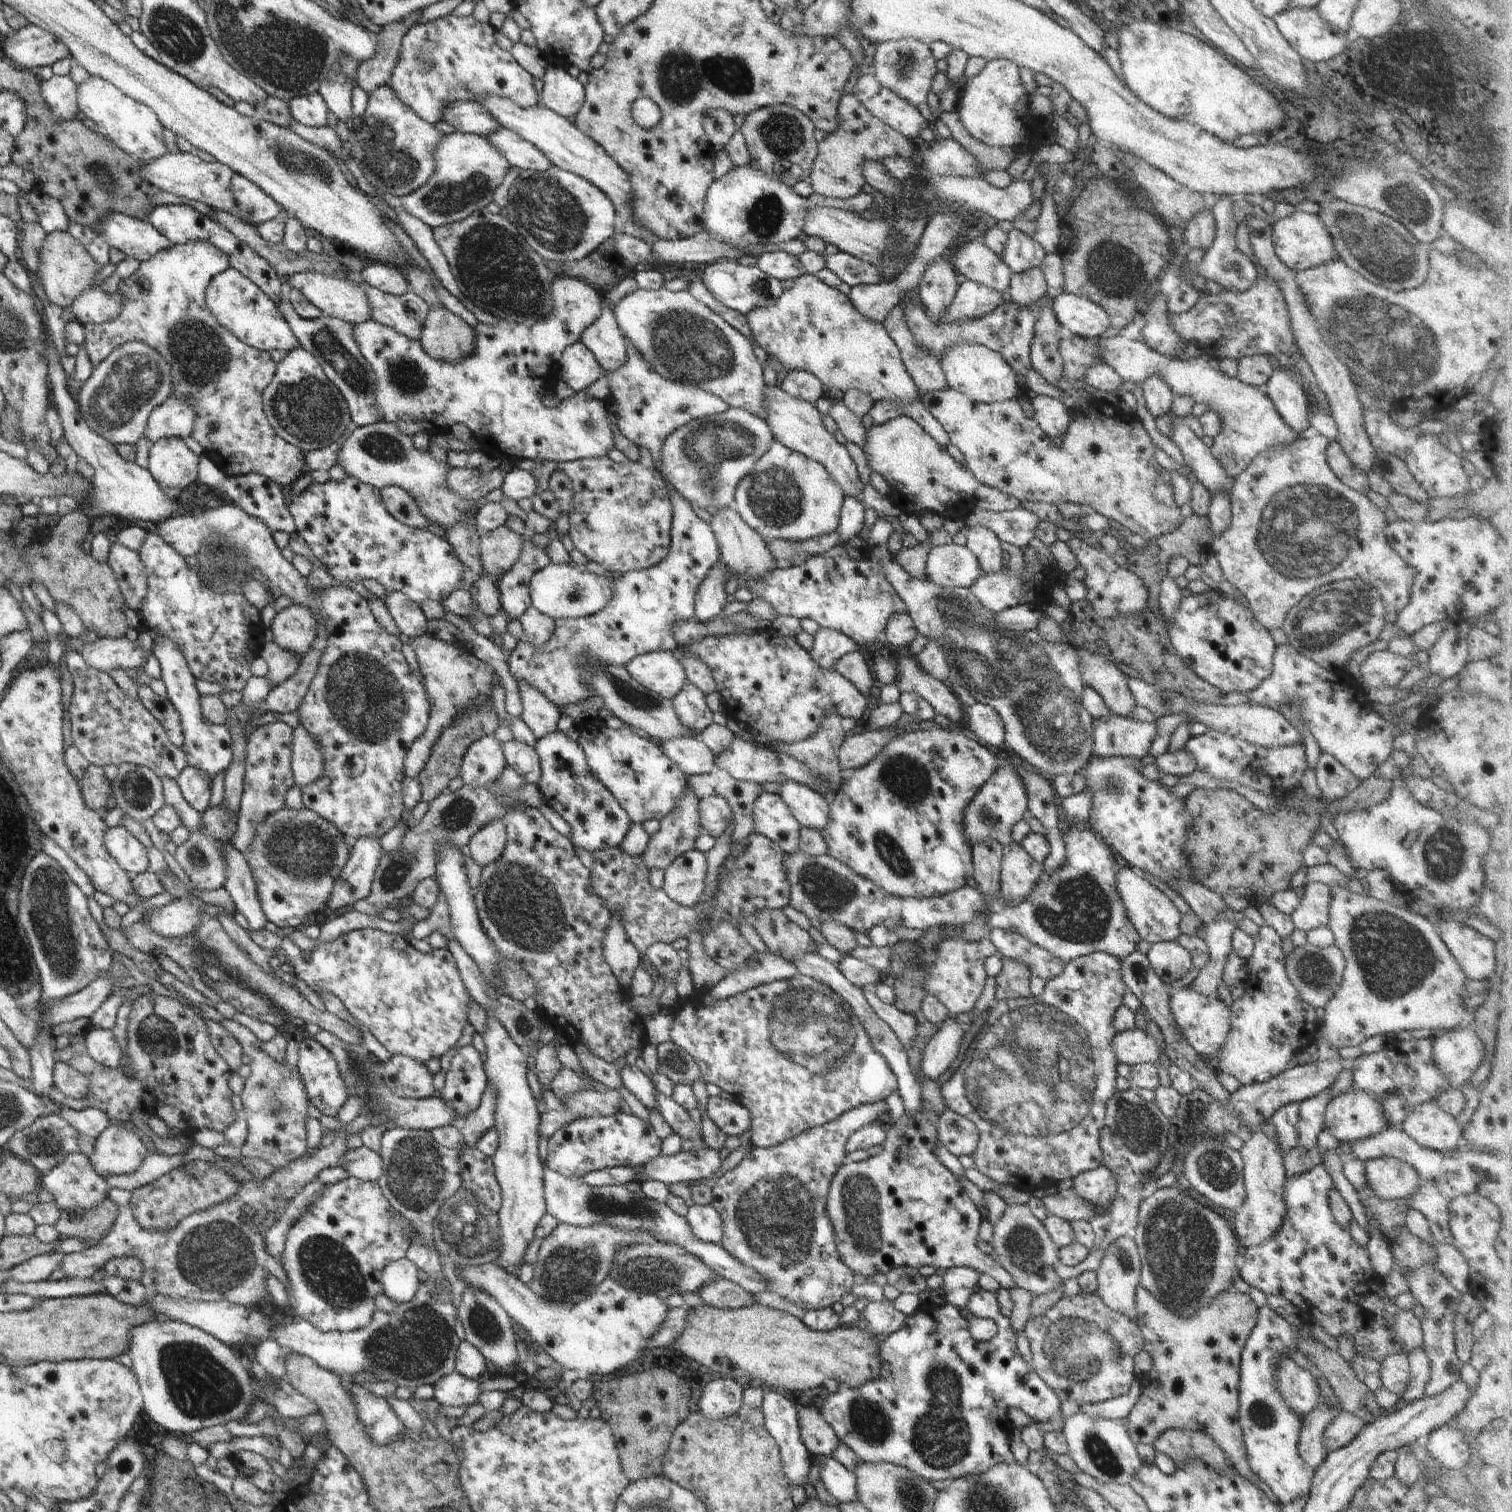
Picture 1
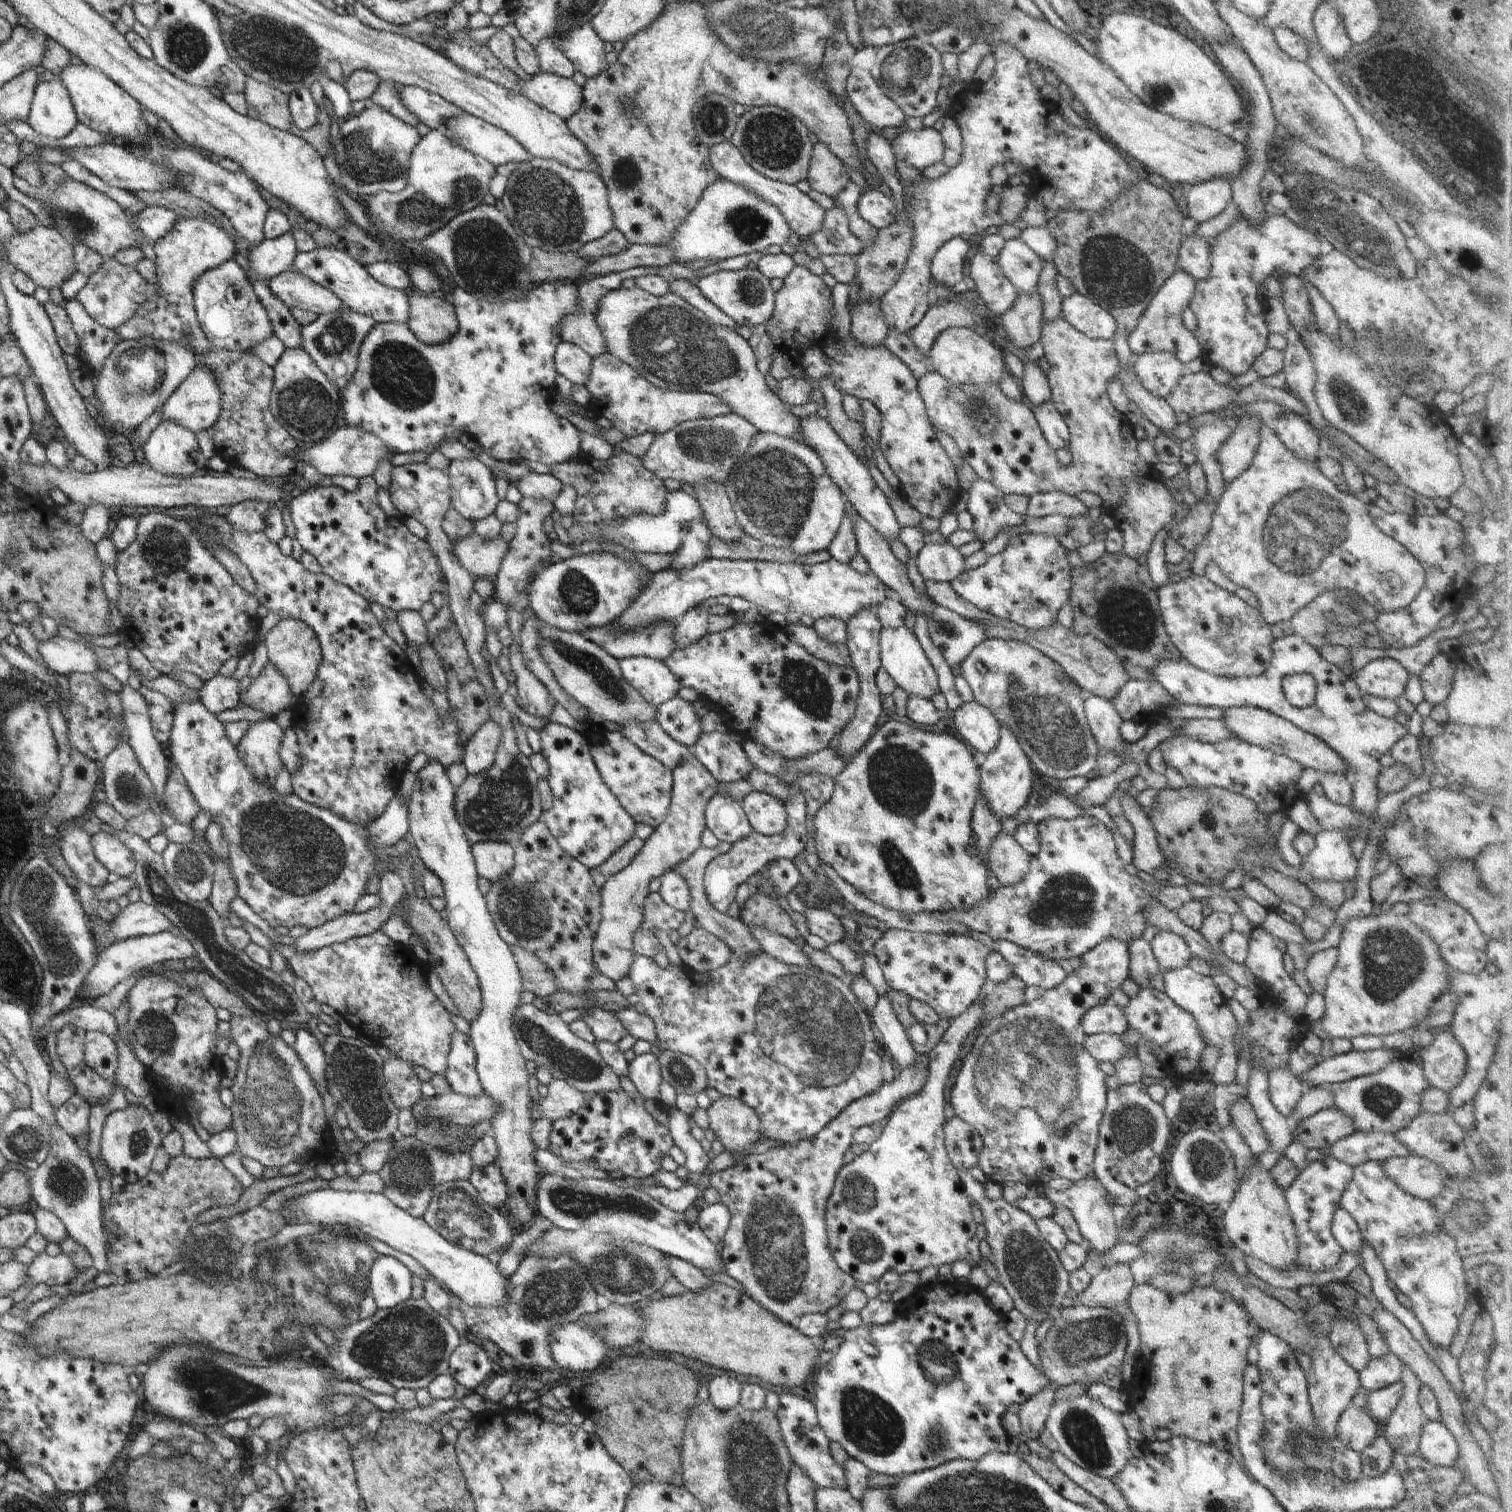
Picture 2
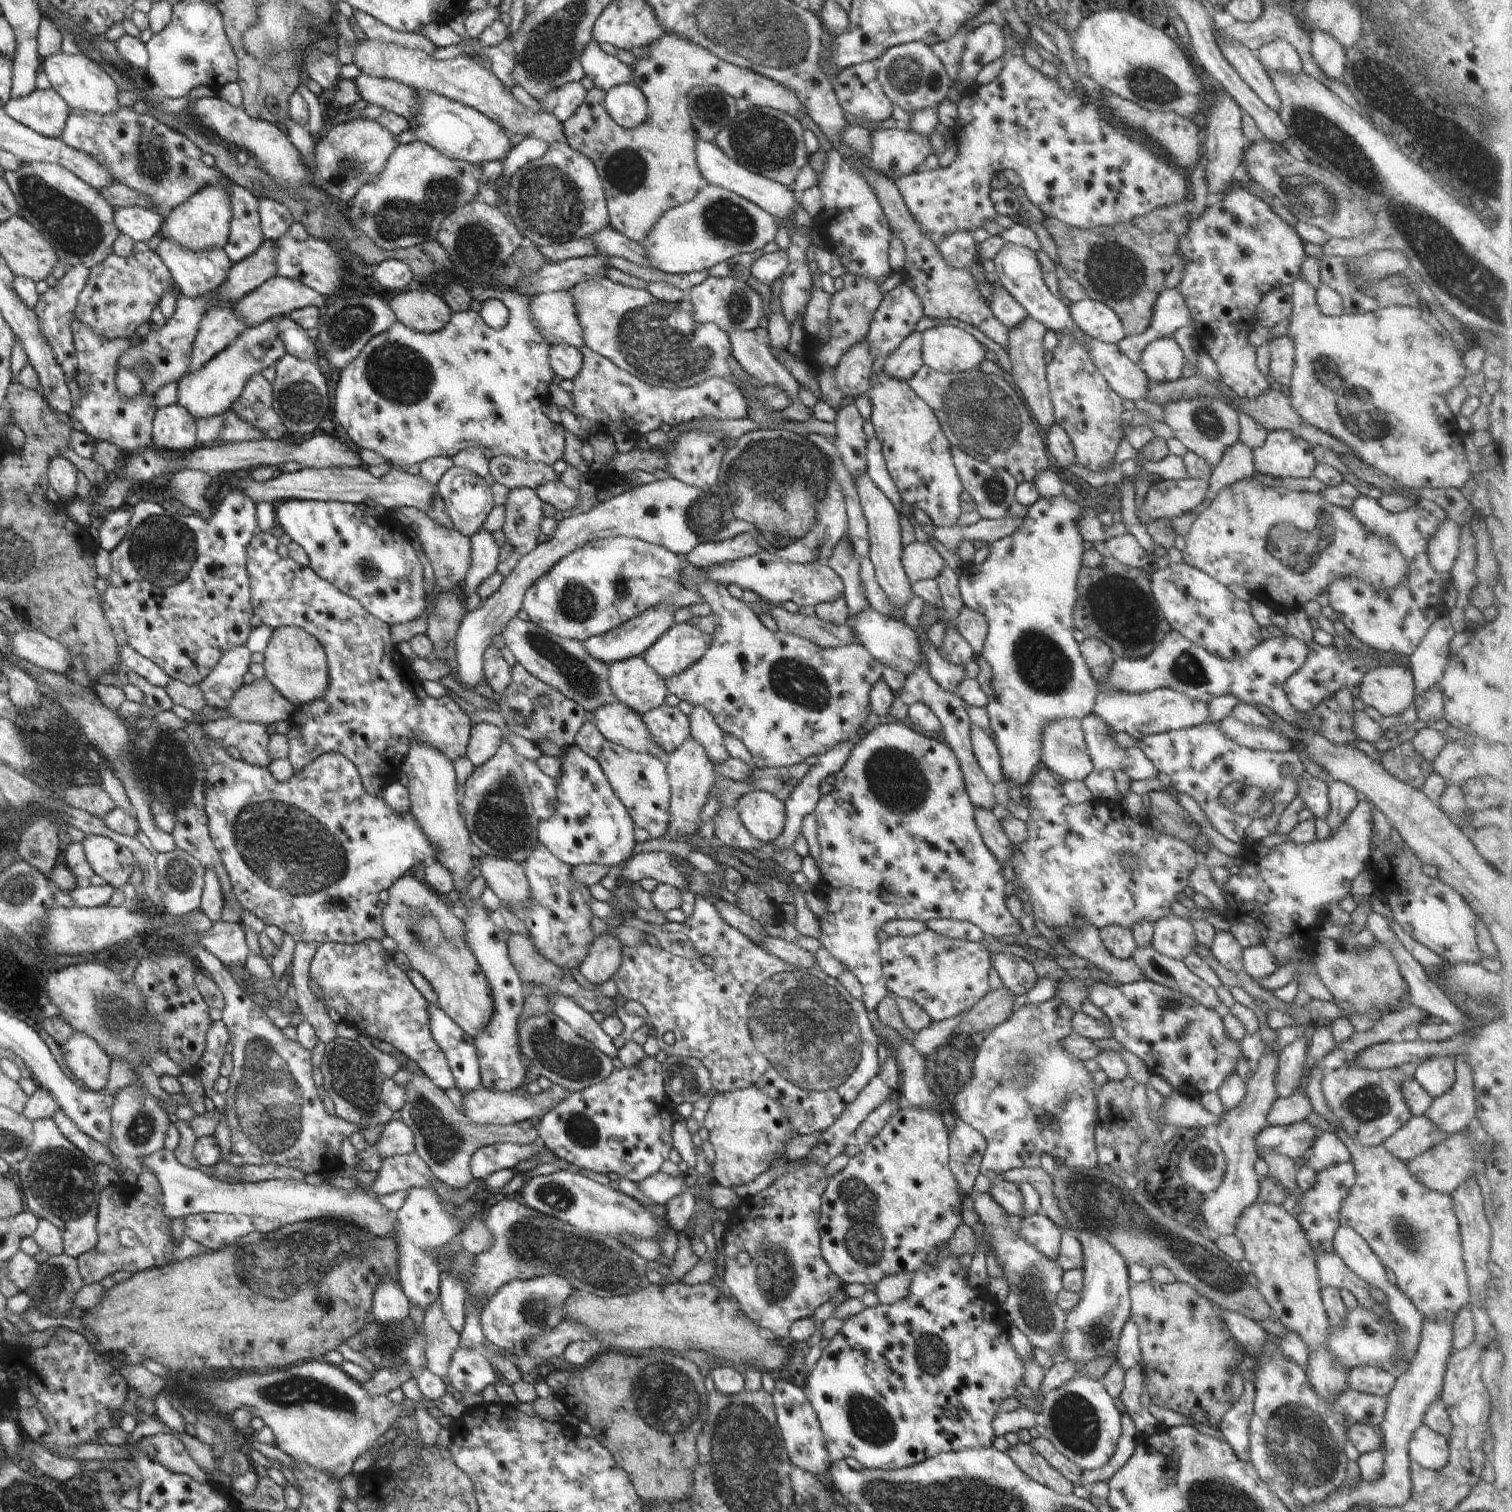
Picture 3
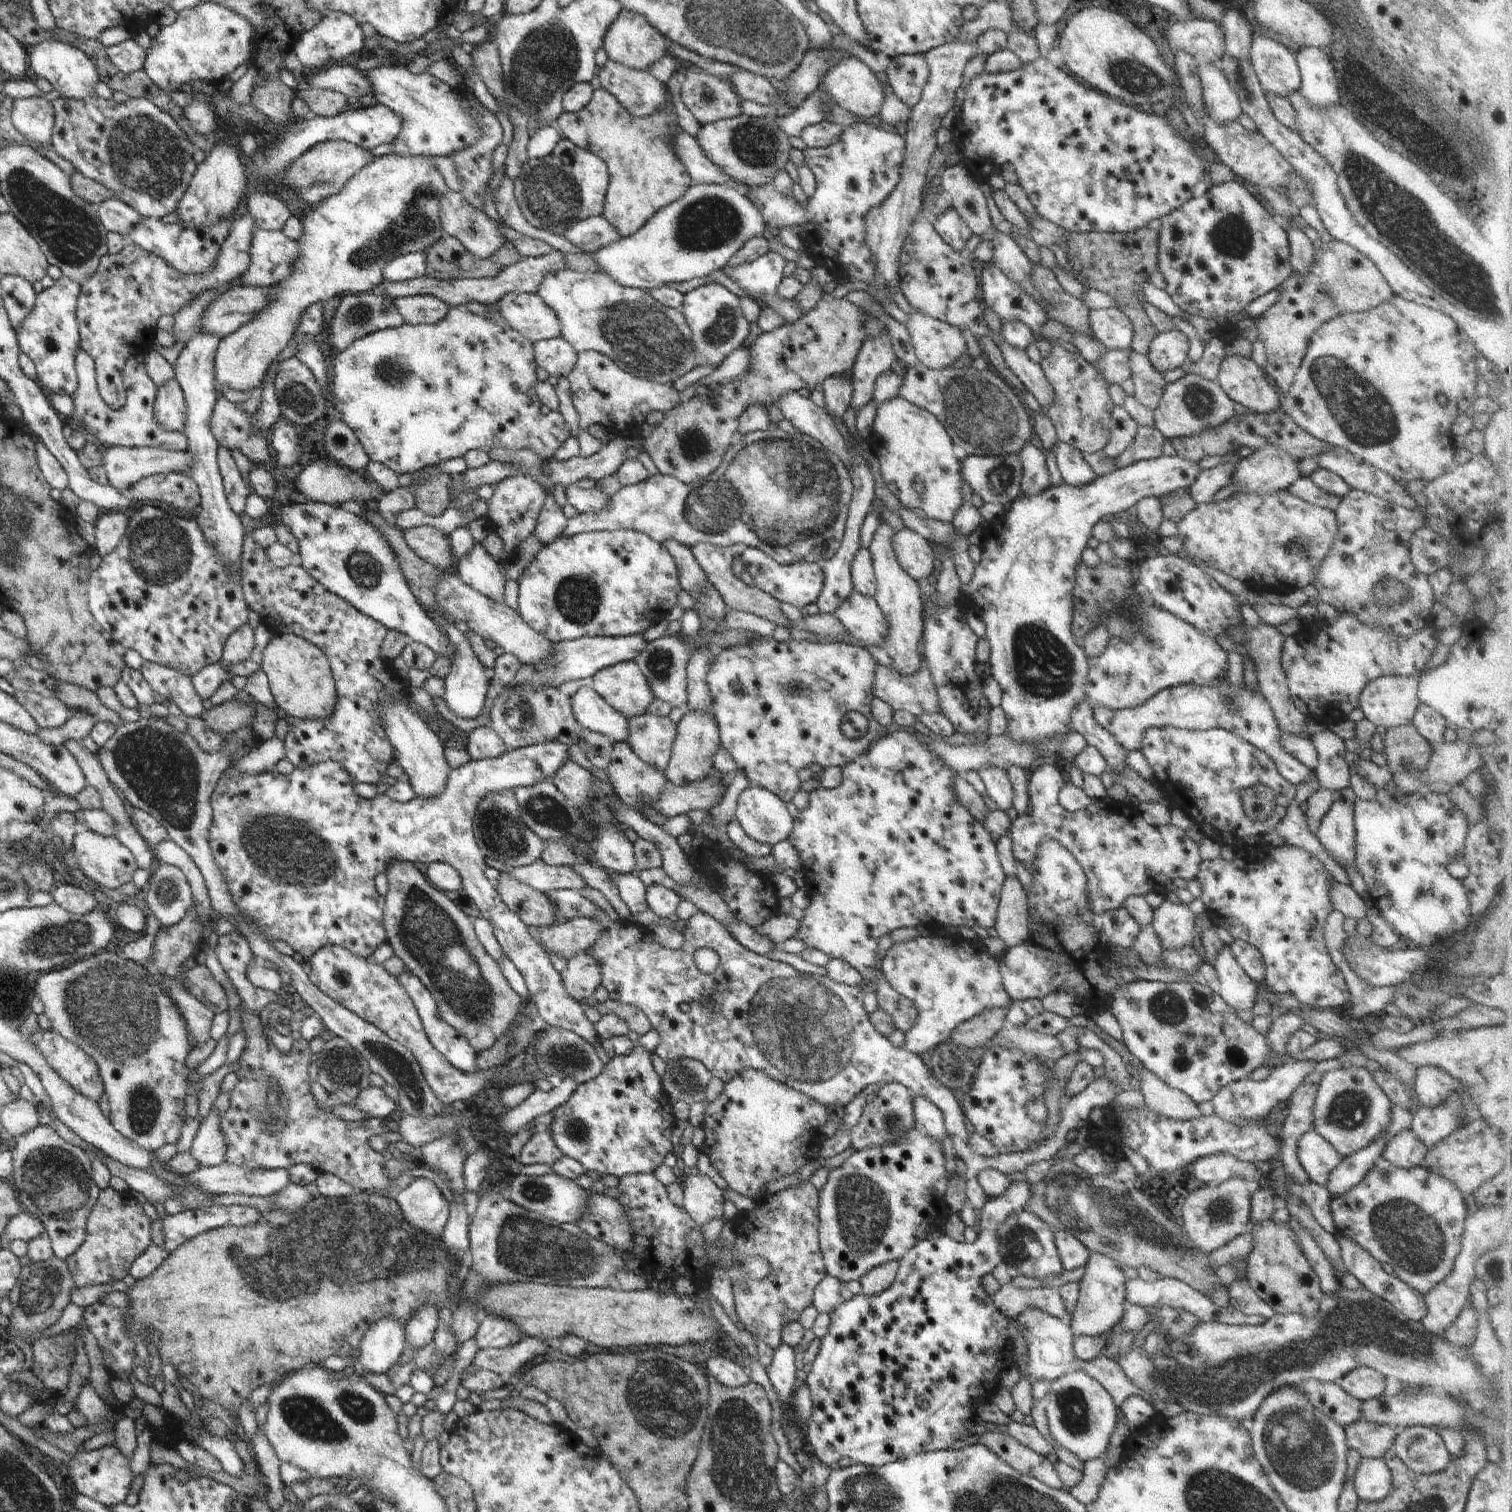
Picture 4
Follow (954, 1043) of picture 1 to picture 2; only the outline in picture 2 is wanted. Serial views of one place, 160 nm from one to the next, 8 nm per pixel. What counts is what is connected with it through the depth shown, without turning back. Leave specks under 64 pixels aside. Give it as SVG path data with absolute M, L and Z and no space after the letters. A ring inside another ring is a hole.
M928 1054L920 1055L915 1065L900 1068L899 1073L900 1076L891 1083L883 1082L874 1094L851 1102L812 1138L802 1139L793 1145L776 1145L761 1154L748 1154L732 1167L709 1175L711 1186L720 1194L720 1203L726 1206L731 1216L730 1226L722 1239L723 1245L718 1249L726 1274L741 1282L760 1306L788 1324L810 1313L826 1315L855 1288L856 1279L840 1270L830 1252L825 1208L836 1175L843 1167L844 1154L854 1144L854 1131L884 1122L900 1100L922 1090L929 1073Z

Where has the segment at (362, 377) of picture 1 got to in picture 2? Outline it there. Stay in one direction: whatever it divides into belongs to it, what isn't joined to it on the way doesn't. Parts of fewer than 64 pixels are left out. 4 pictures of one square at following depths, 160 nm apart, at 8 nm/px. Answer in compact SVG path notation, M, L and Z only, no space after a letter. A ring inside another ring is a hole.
M343 306L343 310L319 315L313 323L302 325L300 329L301 348L312 357L320 370L337 388L343 391L356 372L359 346L375 324L374 319Z

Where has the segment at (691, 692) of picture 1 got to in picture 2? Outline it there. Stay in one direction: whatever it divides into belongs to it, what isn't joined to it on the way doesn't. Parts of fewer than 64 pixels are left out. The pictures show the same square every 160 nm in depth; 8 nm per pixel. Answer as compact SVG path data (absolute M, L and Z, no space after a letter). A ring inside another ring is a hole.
M674 697L672 700L657 706L656 722L676 742L685 747L693 746L698 742L701 729L701 717L696 713L691 702Z

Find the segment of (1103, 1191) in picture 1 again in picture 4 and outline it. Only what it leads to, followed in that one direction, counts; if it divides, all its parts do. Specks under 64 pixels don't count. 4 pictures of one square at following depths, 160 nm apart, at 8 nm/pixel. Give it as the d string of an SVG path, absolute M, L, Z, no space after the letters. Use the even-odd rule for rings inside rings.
M1092 1253L1084 1266L1084 1276L1079 1282L1079 1298L1070 1320L1067 1322L1074 1337L1102 1337L1118 1327L1124 1315L1126 1302L1126 1277L1119 1264L1101 1253Z

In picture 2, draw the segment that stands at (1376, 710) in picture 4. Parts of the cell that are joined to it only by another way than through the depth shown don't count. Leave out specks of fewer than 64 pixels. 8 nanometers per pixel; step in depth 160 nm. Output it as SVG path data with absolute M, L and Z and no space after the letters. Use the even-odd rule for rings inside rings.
M1384 657L1367 663L1354 672L1353 681L1361 694L1396 700L1398 696L1407 694L1404 691L1409 674L1395 659Z

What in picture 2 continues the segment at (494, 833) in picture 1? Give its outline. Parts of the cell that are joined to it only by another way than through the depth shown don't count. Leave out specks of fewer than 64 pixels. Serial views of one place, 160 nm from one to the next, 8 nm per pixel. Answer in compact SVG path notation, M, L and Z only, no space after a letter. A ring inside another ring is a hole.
M482 841L471 845L477 873L488 880L495 881L509 875L515 866L513 848L502 841Z

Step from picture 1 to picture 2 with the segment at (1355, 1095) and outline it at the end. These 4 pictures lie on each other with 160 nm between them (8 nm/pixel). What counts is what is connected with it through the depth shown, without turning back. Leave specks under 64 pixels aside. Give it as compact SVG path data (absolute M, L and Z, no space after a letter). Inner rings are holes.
M1332 1105L1302 1120L1296 1128L1293 1128L1289 1142L1298 1137L1308 1150L1319 1148L1322 1152L1326 1152L1335 1142L1354 1132L1356 1132L1354 1123L1342 1110Z

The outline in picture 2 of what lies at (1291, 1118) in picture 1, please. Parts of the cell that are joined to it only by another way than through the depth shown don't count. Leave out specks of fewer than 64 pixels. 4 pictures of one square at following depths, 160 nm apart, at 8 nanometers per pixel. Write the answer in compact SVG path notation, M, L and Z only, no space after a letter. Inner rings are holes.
M1287 1065L1268 1074L1269 1097L1274 1108L1290 1119L1300 1097L1305 1091L1305 1085L1294 1075Z

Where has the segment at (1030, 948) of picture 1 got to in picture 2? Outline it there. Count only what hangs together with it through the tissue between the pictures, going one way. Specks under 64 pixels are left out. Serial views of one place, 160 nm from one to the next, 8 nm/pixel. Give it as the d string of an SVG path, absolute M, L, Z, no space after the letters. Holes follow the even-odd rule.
M996 939L989 948L999 952L1000 956L1009 962L1014 976L1022 979L1027 986L1040 988L1041 993L1058 987L1067 977L1067 972L1056 961L1041 957L1009 940Z

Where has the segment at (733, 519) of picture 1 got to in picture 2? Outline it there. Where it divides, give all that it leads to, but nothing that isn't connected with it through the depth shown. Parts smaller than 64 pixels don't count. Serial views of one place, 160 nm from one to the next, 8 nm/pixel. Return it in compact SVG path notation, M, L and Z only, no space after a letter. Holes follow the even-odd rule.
M706 481L696 485L695 497L703 510L703 519L712 536L727 543L740 541L748 536L738 524L736 511L725 491L725 485Z

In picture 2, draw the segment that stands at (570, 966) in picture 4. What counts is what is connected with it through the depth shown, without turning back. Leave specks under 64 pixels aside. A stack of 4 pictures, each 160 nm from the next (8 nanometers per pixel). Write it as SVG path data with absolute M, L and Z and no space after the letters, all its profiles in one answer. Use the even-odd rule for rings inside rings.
M690 754L672 771L673 789L671 803L663 818L663 821L654 829L648 839L643 841L644 846L632 859L632 862L620 872L610 875L601 887L601 921L596 936L593 940L593 959L598 973L612 978L615 982L627 976L632 966L635 950L633 945L633 934L641 928L643 921L643 906L645 898L649 895L648 884L652 878L662 876L666 871L675 867L679 862L686 860L692 853L701 847L701 834L705 823L705 808L707 802L718 792L719 782L704 768L704 765Z

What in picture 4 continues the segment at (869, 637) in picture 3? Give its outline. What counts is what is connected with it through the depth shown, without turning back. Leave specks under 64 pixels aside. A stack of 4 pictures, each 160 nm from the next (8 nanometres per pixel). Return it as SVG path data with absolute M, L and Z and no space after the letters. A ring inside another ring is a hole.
M852 590L834 616L860 645L882 646L888 625L874 597Z

